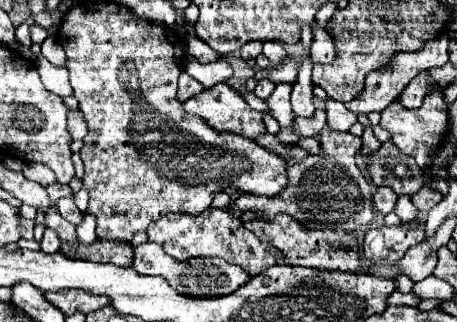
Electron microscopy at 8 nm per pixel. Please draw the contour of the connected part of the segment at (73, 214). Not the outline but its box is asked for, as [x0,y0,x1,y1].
[56,197,82,225]

